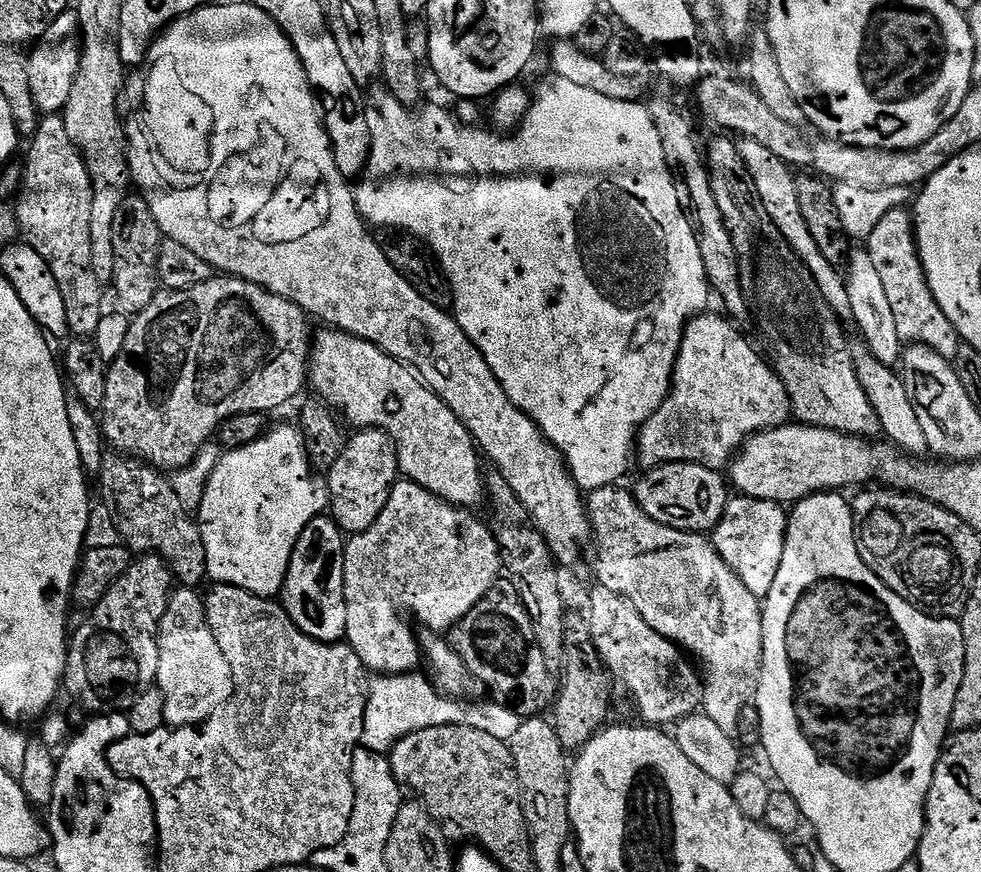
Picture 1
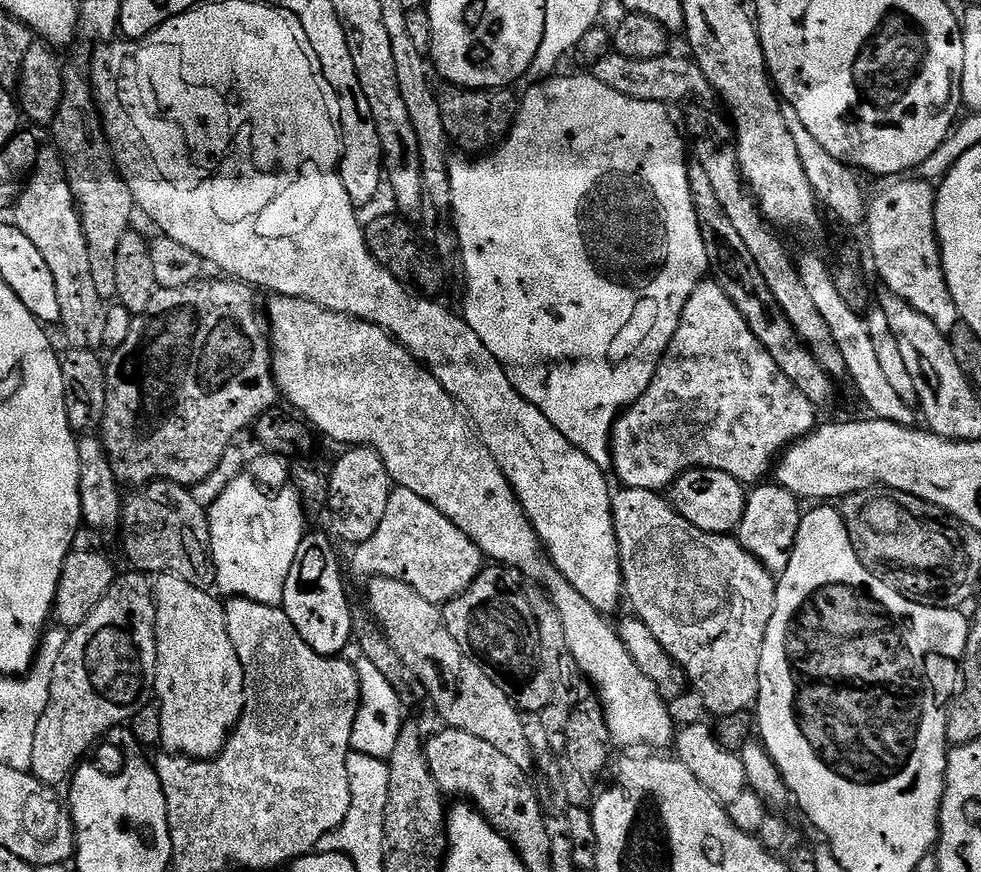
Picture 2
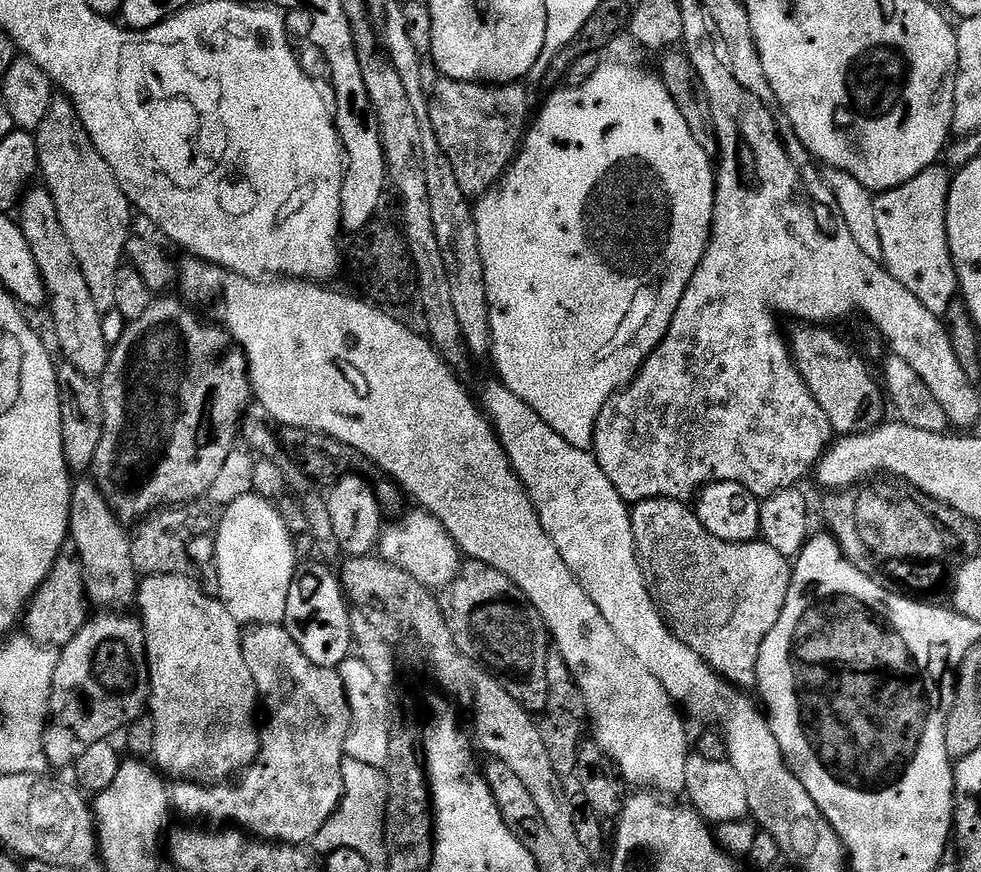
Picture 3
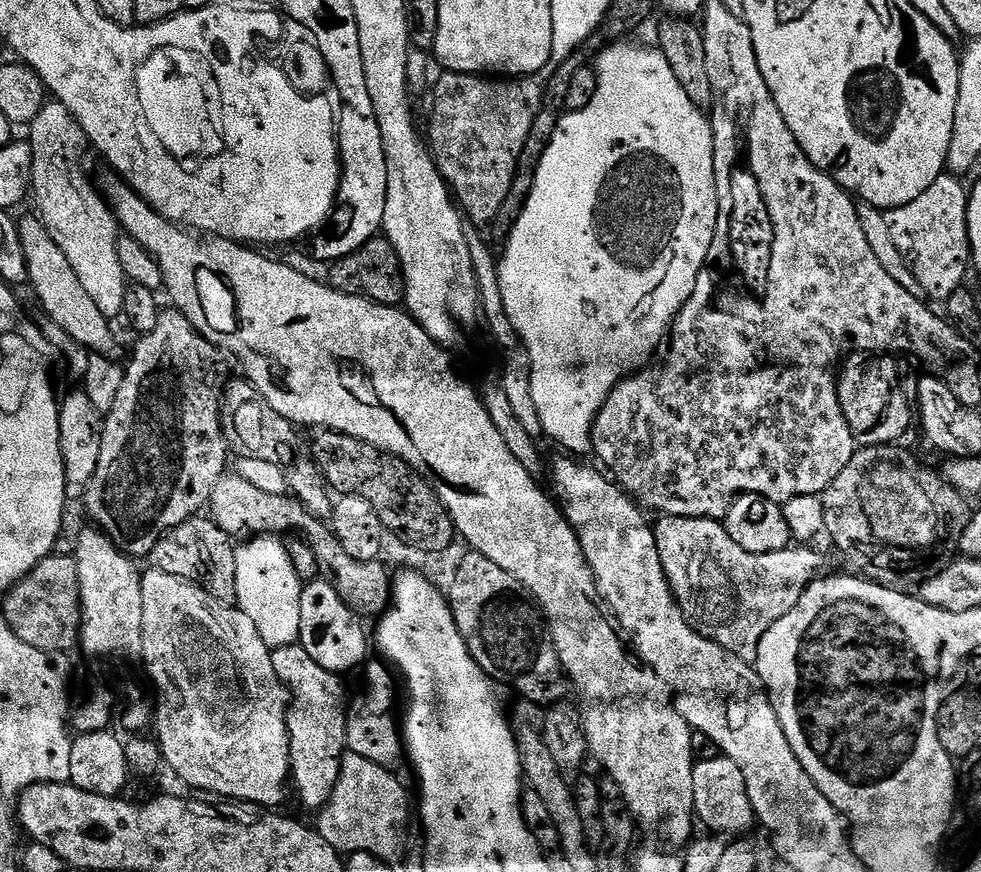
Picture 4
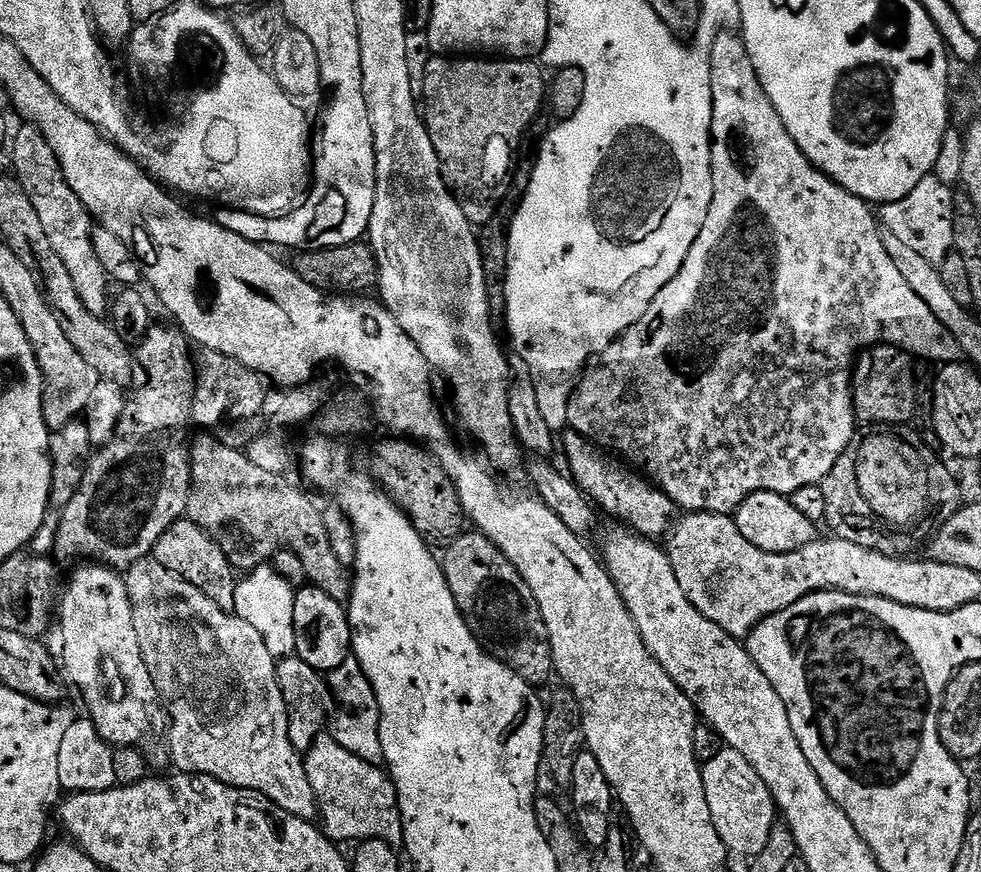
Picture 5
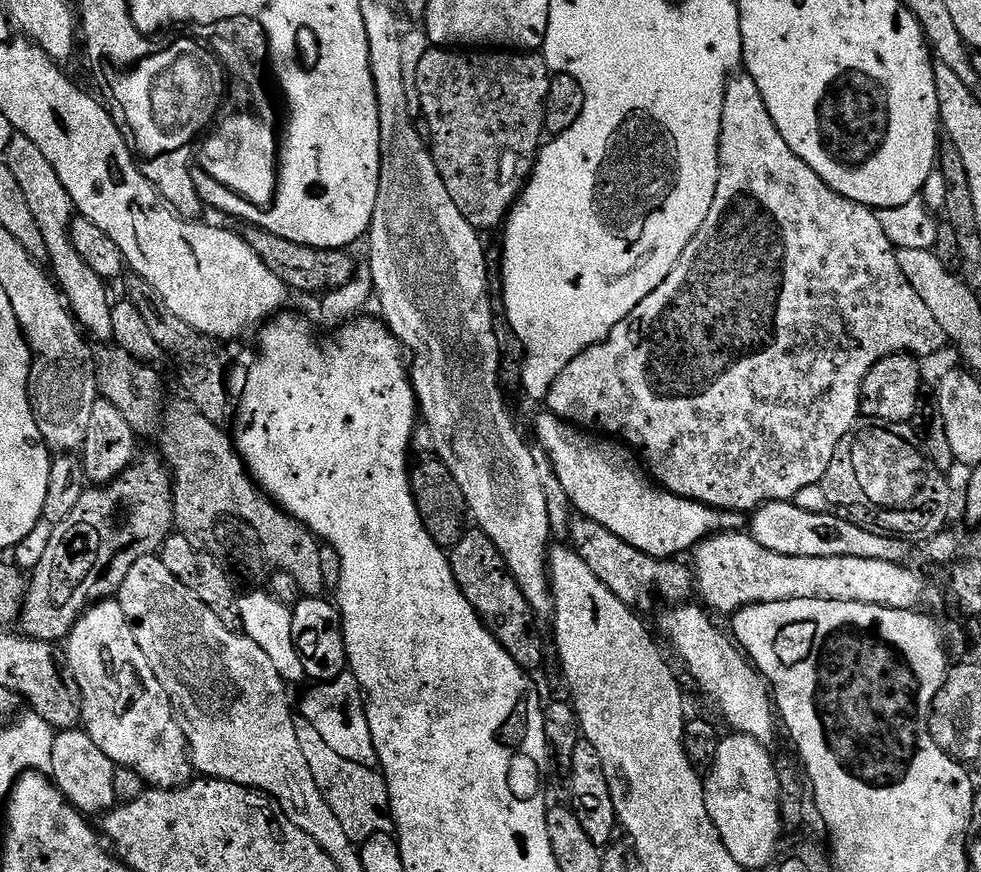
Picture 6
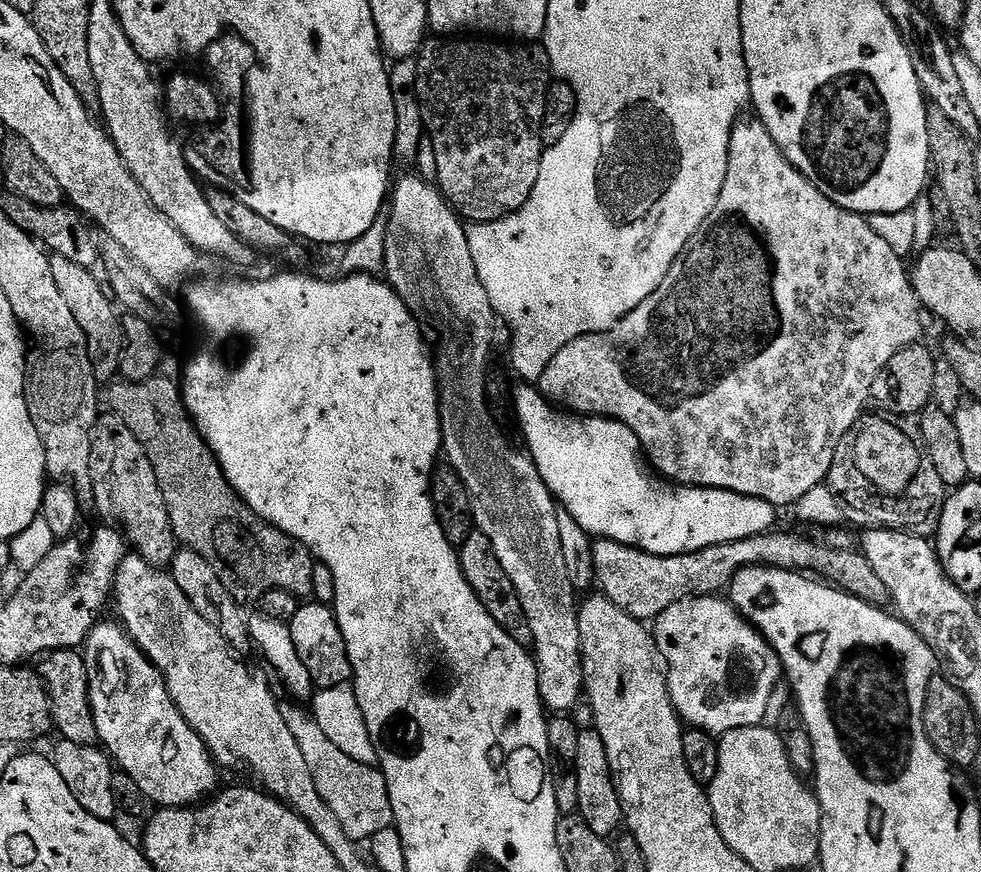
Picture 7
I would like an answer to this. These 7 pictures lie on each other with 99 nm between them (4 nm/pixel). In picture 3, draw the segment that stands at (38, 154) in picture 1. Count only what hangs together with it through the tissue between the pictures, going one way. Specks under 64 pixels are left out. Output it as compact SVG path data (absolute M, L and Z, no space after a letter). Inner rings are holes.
M43 186L32 190L19 201L18 223L28 245L32 247L34 262L48 291L50 308L52 304L52 324L56 327L56 340L64 351L63 359L82 370L82 374L93 378L103 377L108 371L110 345L103 338L102 313L98 306L94 306L90 286L86 286L86 278L82 278L82 270L74 258L74 252L70 250L70 242L66 242L66 234L56 218L52 195Z

